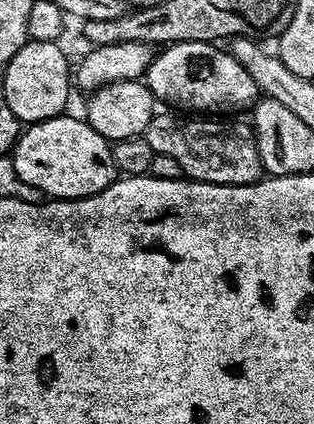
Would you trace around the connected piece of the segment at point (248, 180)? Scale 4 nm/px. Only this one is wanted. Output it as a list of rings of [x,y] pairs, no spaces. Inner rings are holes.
[[[158,110],[148,122],[145,138],[154,152],[168,154],[180,165],[183,177],[213,184],[251,184],[261,180],[264,173],[258,147],[254,141],[254,129],[242,118],[207,118],[202,114],[179,114],[174,110]]]

